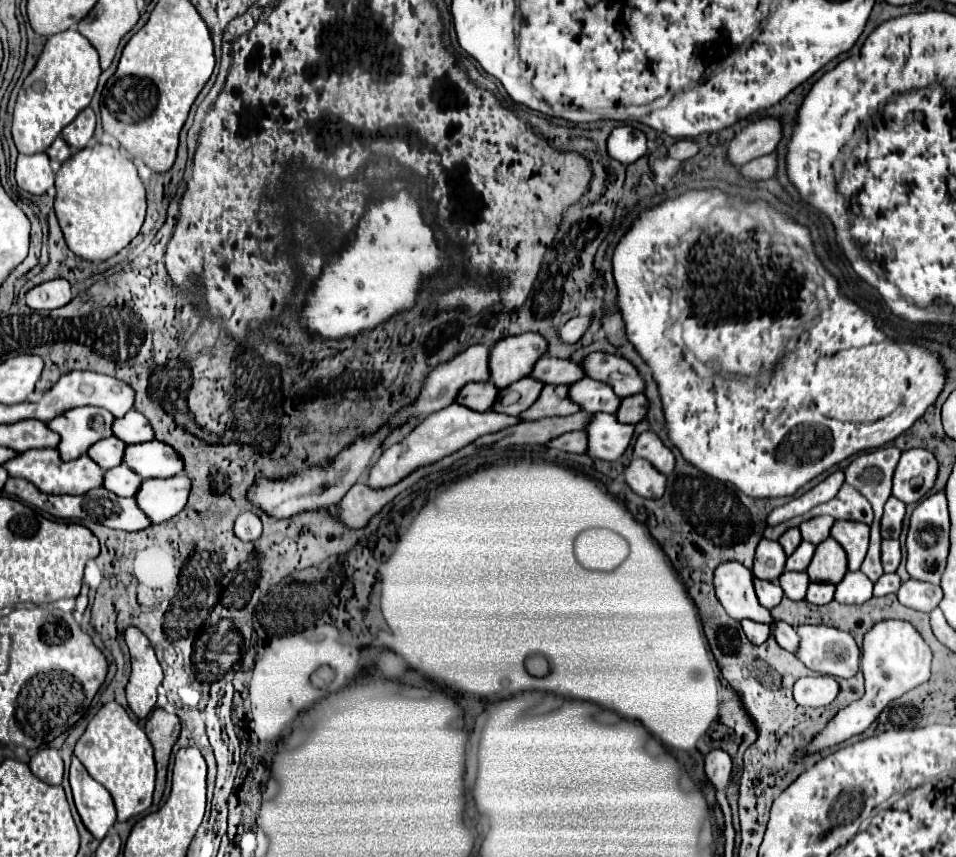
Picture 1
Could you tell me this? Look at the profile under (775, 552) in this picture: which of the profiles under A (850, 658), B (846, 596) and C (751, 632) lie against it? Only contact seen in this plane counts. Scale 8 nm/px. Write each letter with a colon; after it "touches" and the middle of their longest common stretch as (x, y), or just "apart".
A: apart
B: apart
C: apart

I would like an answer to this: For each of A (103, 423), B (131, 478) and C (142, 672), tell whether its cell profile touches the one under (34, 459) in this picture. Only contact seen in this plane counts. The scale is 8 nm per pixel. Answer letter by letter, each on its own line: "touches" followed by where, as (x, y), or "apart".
A: touches (68, 460)
B: touches (102, 479)
C: apart

